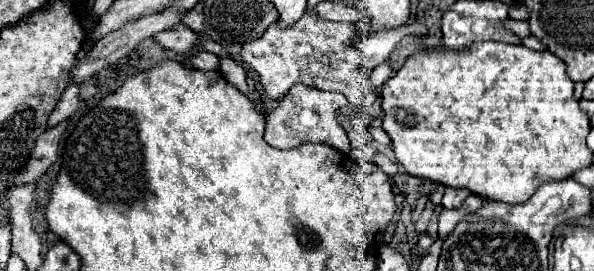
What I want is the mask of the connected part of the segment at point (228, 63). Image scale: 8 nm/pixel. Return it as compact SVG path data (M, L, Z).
M218 57L220 59L220 71L222 71L222 75L236 87L236 89L240 89L242 93L250 93L250 89L248 89L248 83L246 83L246 73L244 73L244 69L242 69L242 65L238 65L236 61L232 61L230 57Z

